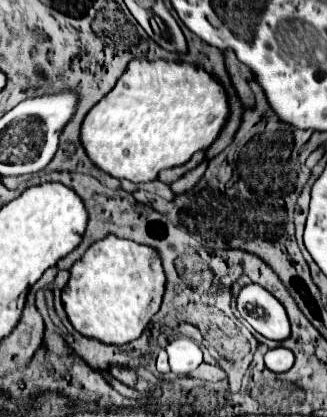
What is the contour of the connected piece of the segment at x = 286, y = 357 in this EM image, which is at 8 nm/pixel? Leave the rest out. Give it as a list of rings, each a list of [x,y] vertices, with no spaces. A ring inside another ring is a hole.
[[[276,347],[276,349],[270,349],[264,355],[264,361],[266,361],[266,367],[270,371],[282,373],[282,371],[288,371],[294,365],[294,353],[286,347]]]

